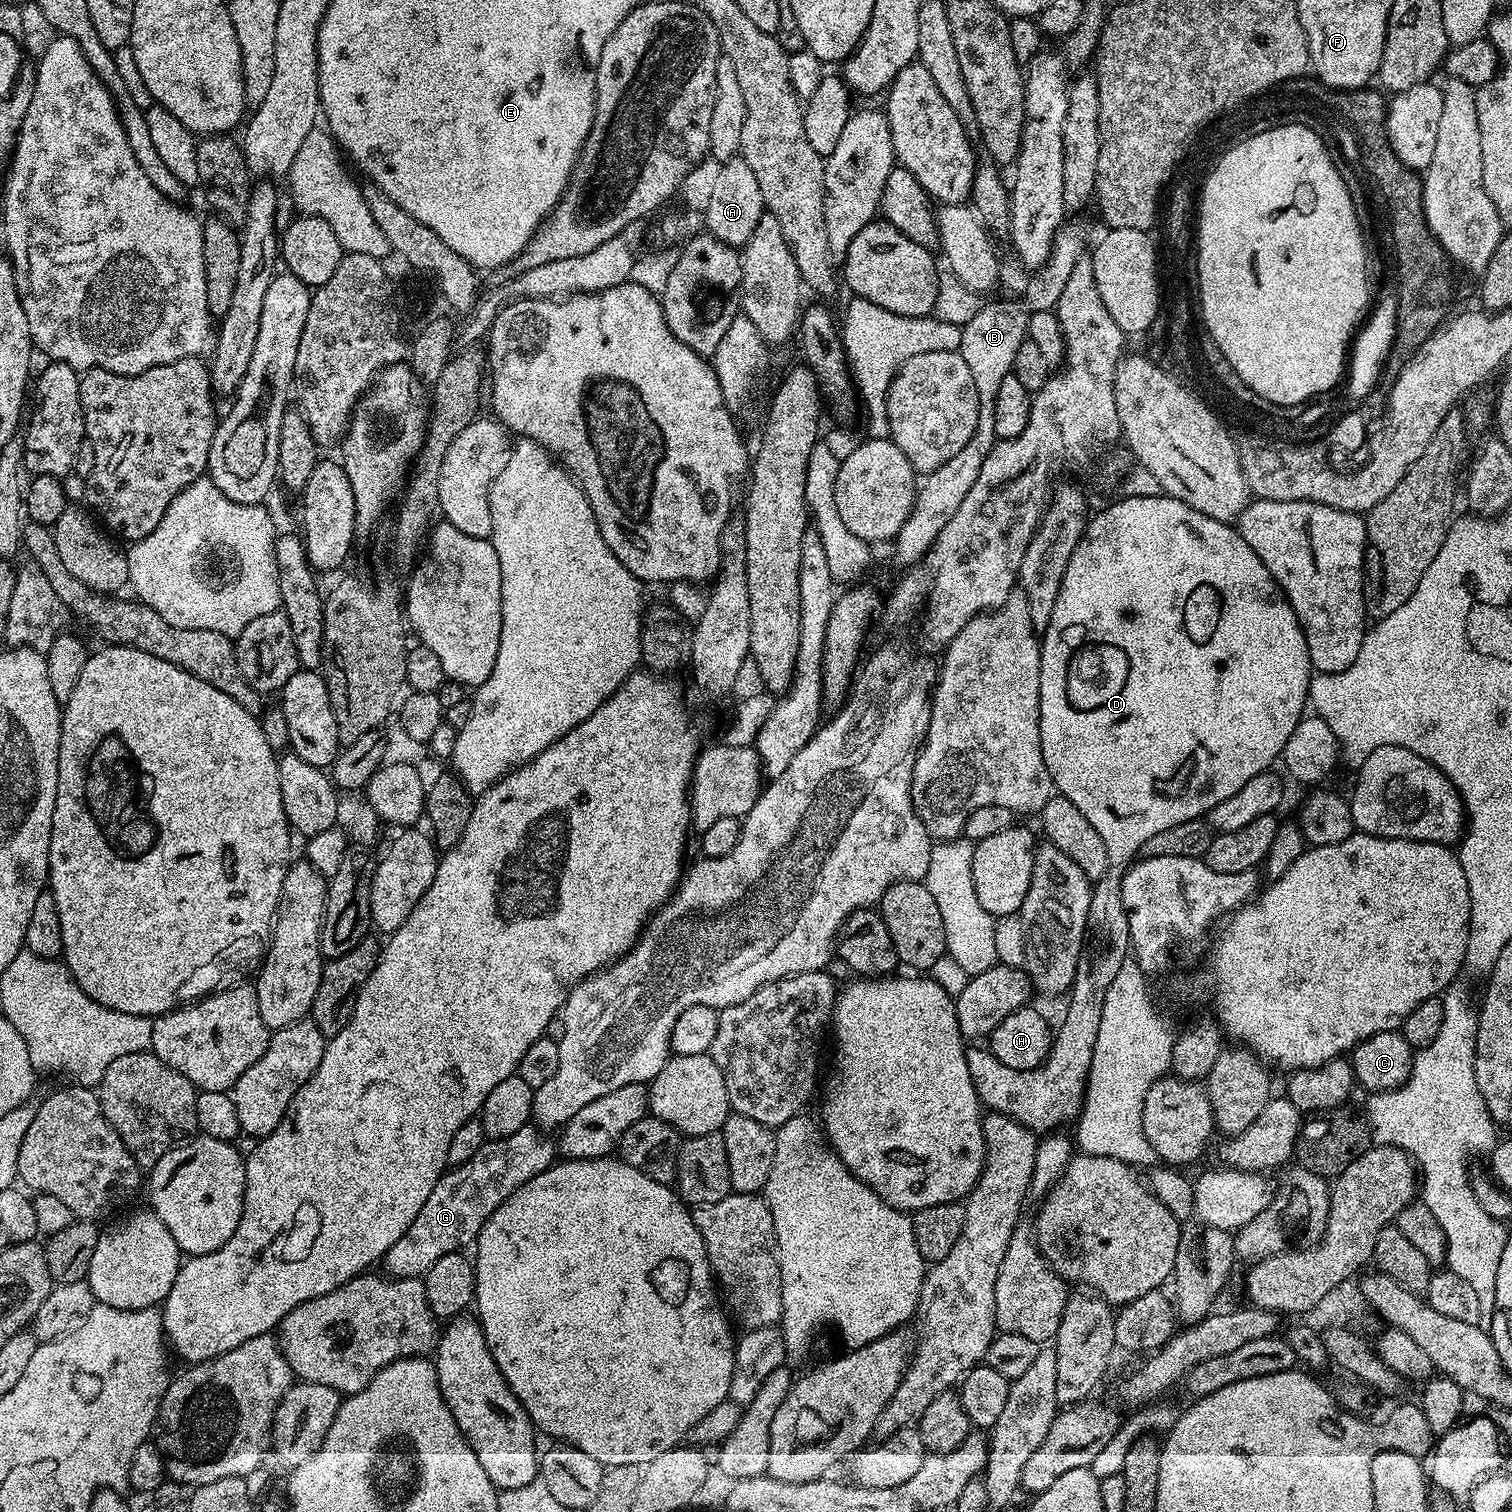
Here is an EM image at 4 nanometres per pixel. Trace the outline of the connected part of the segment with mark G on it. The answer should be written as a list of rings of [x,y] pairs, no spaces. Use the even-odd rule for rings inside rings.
[[[529,1123],[506,1138],[488,1140],[470,1162],[445,1171],[434,1190],[430,1190],[422,1210],[418,1210],[410,1230],[384,1256],[382,1264],[388,1267],[387,1275],[423,1277],[443,1255],[459,1253],[463,1244],[471,1245],[503,1200],[510,1198],[518,1186],[552,1167],[558,1156],[558,1144],[548,1136],[551,1135]]]

